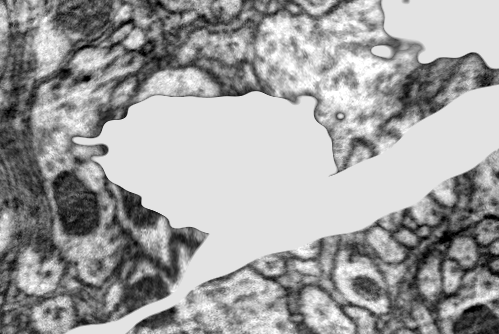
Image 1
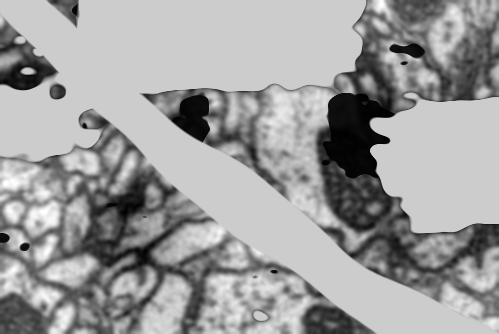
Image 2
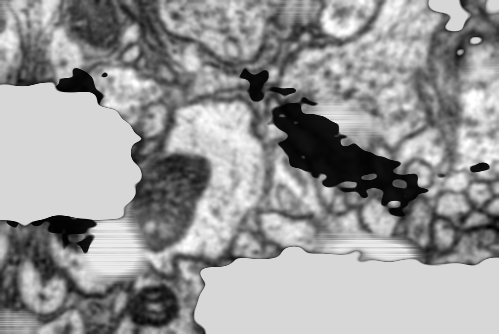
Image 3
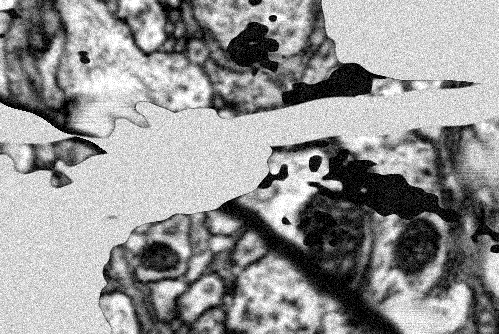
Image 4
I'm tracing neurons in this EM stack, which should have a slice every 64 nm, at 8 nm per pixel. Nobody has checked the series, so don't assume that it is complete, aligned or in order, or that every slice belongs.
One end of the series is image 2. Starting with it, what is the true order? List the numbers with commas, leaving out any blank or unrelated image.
2, 3, 1, 4

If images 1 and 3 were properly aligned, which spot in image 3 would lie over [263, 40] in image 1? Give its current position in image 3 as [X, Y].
[285, 72]

